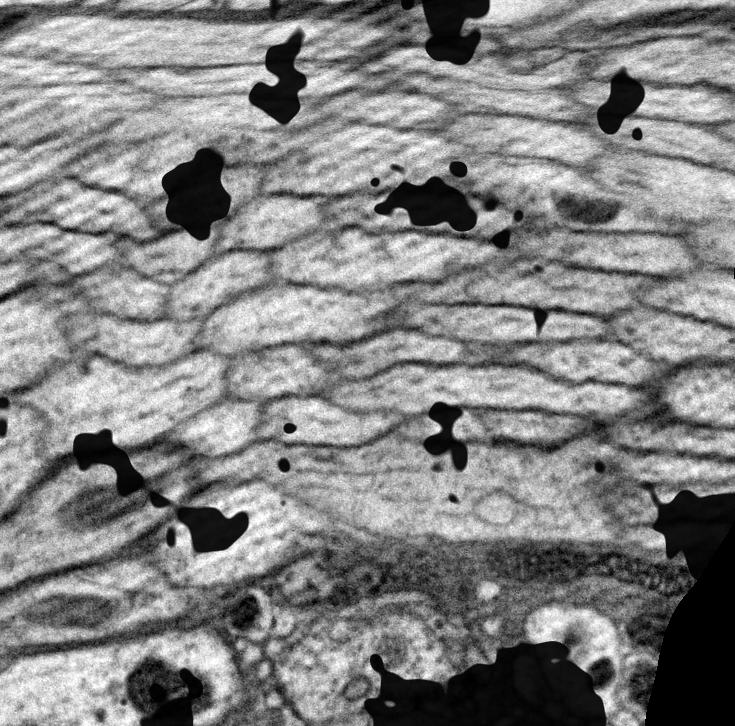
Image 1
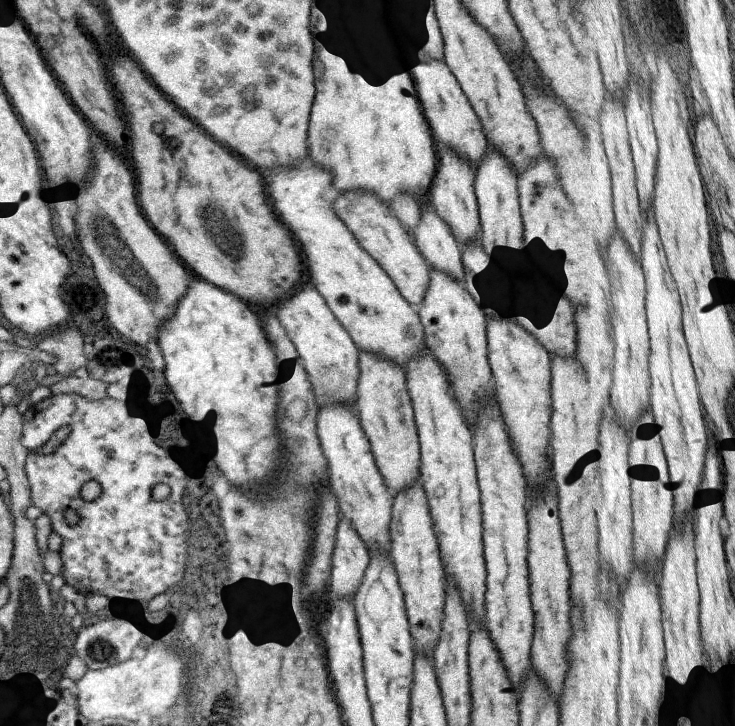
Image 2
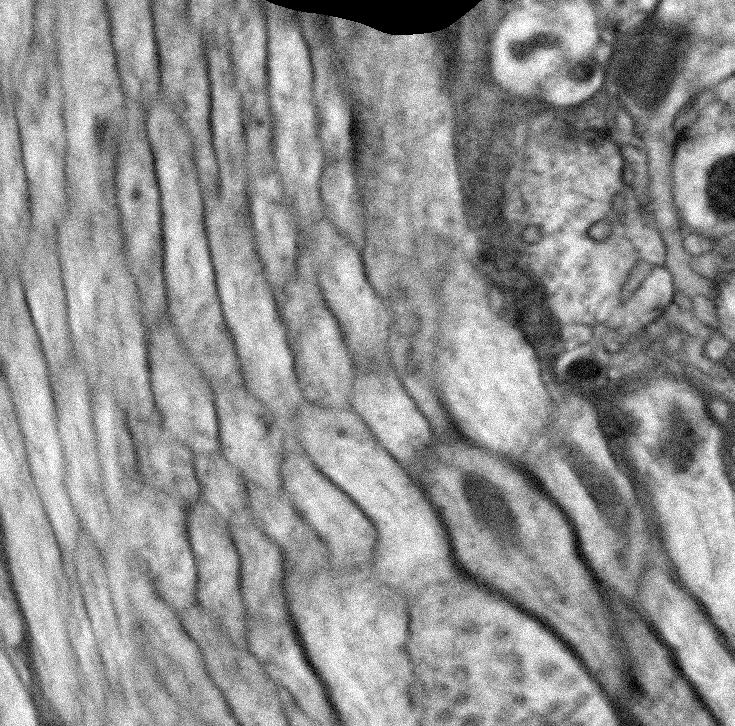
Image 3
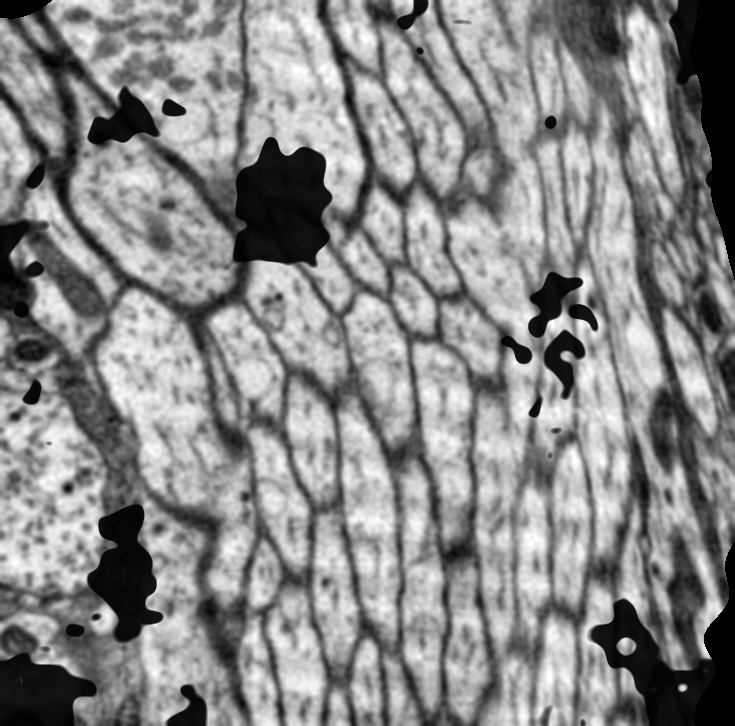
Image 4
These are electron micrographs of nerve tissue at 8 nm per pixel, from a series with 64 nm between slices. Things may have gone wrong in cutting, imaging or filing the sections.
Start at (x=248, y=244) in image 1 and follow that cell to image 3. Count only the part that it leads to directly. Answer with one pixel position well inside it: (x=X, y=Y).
(x=181, y=396)

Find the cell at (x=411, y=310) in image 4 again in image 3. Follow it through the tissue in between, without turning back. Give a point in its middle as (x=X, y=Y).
(x=228, y=489)

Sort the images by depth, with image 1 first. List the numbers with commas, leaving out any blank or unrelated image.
1, 3, 2, 4

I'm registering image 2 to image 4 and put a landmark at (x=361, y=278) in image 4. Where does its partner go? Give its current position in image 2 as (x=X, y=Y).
(x=436, y=277)

